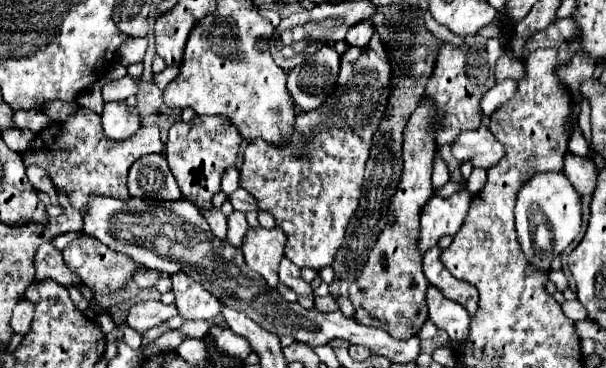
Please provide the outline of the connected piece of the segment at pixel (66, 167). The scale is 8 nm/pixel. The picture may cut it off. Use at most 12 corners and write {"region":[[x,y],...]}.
{"region":[[78,108],[20,154],[70,206],[92,194],[128,200],[126,174],[160,154],[156,126],[116,142]]}

